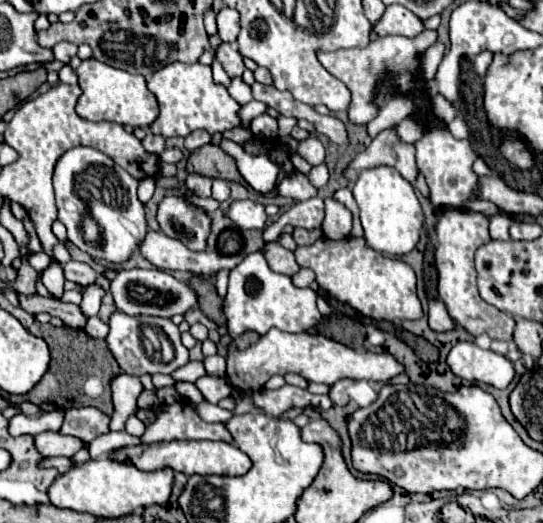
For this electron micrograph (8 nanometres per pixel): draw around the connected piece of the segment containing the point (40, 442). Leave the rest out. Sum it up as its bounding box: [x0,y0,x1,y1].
[34,432,82,456]

